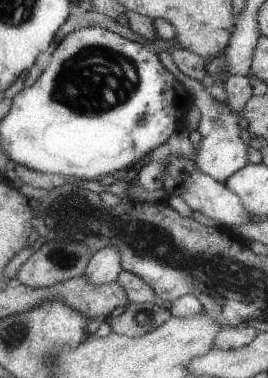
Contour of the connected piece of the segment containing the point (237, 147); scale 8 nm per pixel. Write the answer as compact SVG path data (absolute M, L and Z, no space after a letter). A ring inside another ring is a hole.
M169 51L158 52L163 65L183 83L185 87L190 90L194 96L195 105L201 109L203 113L203 121L197 123L197 130L201 133L203 140L199 143L198 151L196 153L196 163L199 169L207 175L217 179L221 183L227 183L235 173L250 165L249 163L249 149L251 149L248 141L248 136L245 131L244 122L242 122L242 114L235 113L227 102L221 103L217 101L211 93L205 82L195 80L189 75L185 75L176 63Z

